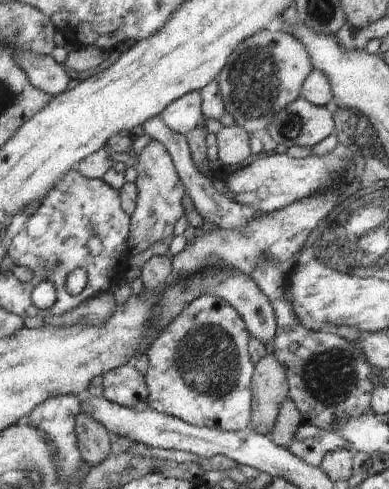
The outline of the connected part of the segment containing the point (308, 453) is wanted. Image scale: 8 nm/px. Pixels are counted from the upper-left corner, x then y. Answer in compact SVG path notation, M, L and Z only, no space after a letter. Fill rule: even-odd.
M303 424L285 448L293 456L301 458L309 466L321 465L321 458L335 448L349 449L349 444L343 442L337 434L319 430L315 426Z

